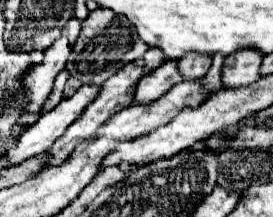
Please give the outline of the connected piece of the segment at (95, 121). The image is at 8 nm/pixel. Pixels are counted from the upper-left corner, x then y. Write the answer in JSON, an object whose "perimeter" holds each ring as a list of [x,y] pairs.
{"perimeter":[[[152,47],[152,49],[146,51],[144,57],[140,57],[140,59],[134,61],[134,63],[124,65],[116,75],[112,75],[112,77],[102,85],[102,91],[100,91],[98,99],[96,99],[96,101],[84,111],[84,115],[82,115],[76,123],[72,123],[72,125],[68,127],[68,131],[46,151],[46,155],[48,155],[46,165],[60,165],[60,163],[64,163],[66,157],[70,157],[70,153],[76,149],[76,145],[80,145],[84,139],[96,135],[98,127],[104,125],[112,115],[116,115],[116,111],[122,111],[124,107],[128,107],[128,105],[132,103],[132,99],[134,99],[136,83],[142,79],[142,75],[148,75],[150,71],[154,71],[156,67],[160,67],[162,57],[164,57],[164,53],[162,53],[160,49],[154,49],[154,47]]]}

